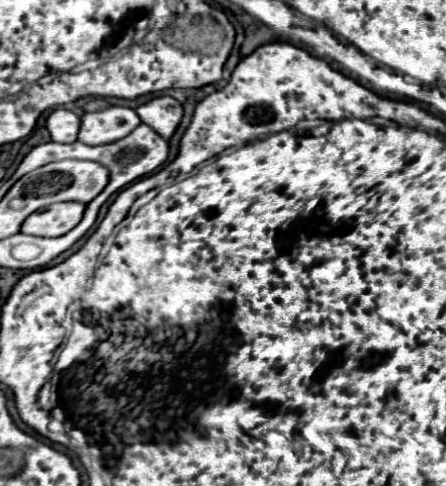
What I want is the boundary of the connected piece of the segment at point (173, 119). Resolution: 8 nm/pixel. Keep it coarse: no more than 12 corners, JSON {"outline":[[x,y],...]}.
{"outline":[[170,96],[136,108],[140,120],[170,140],[184,108]]}

